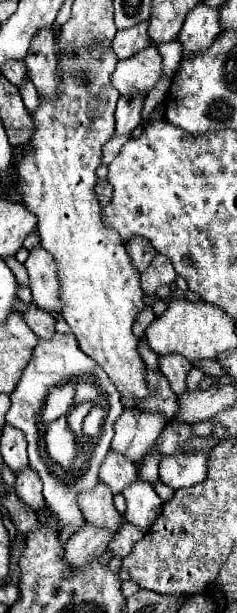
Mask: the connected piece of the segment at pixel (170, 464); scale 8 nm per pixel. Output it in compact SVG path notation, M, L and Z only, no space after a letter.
M199 448L179 456L165 456L159 466L159 478L171 488L189 488L205 480L207 454L211 448Z

